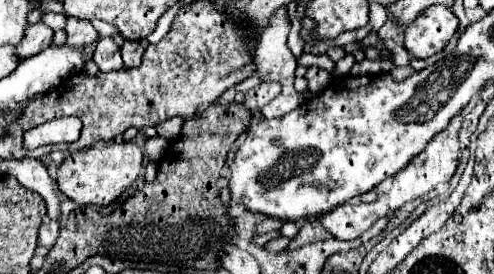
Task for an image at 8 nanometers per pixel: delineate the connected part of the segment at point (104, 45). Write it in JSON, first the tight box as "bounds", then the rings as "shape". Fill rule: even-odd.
{"bounds":[94,37,124,71],"shape":[[[100,37],[94,49],[94,63],[100,71],[118,71],[124,67],[120,57],[120,45],[112,37]]]}

